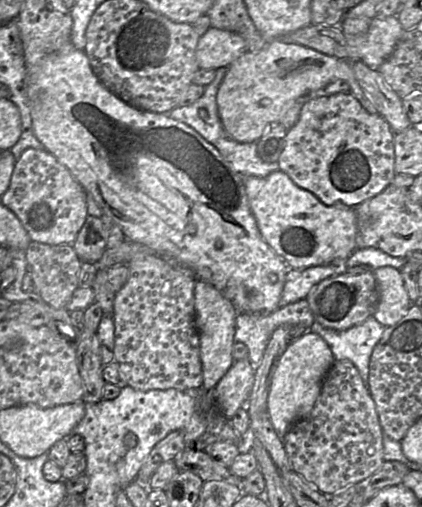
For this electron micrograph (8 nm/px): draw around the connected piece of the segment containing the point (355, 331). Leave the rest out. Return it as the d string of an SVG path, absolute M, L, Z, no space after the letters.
M374 315L346 330L334 330L314 320L309 332L320 335L329 345L336 360L350 360L358 369L364 384L369 387L369 364L375 345L386 327Z

